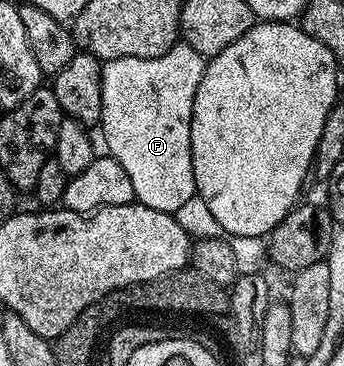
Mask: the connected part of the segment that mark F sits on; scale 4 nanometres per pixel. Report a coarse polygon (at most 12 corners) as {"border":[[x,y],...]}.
{"border":[[186,44],[103,62],[103,142],[135,201],[195,192]]}

